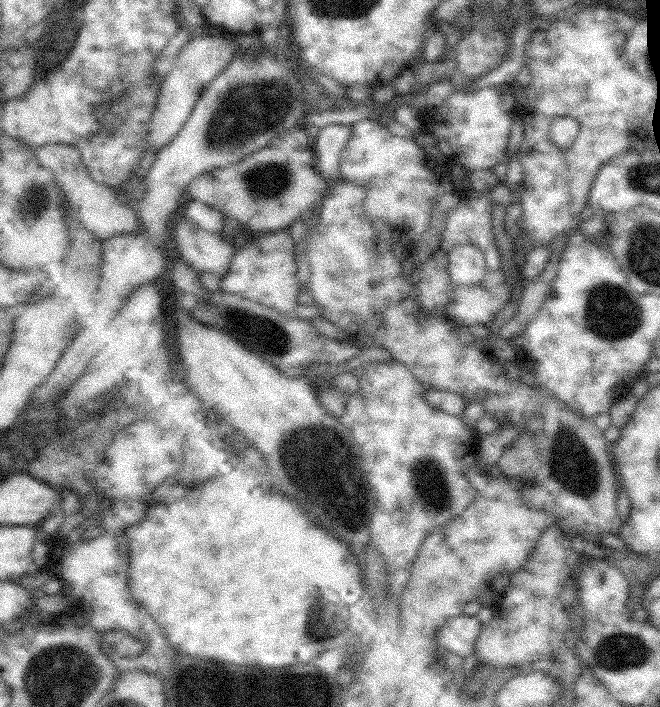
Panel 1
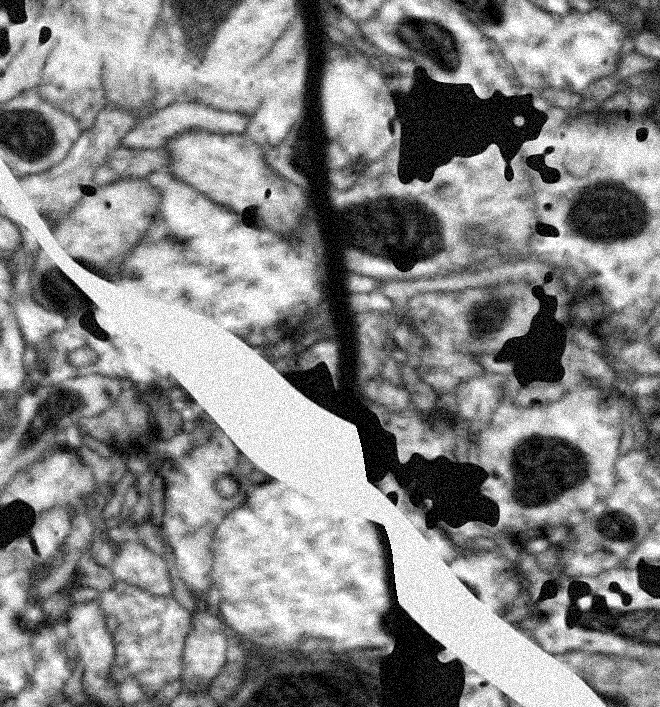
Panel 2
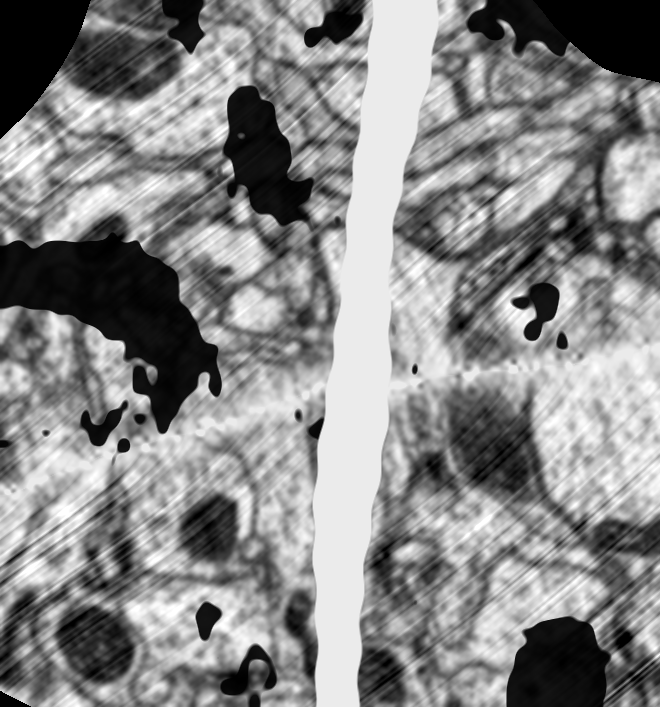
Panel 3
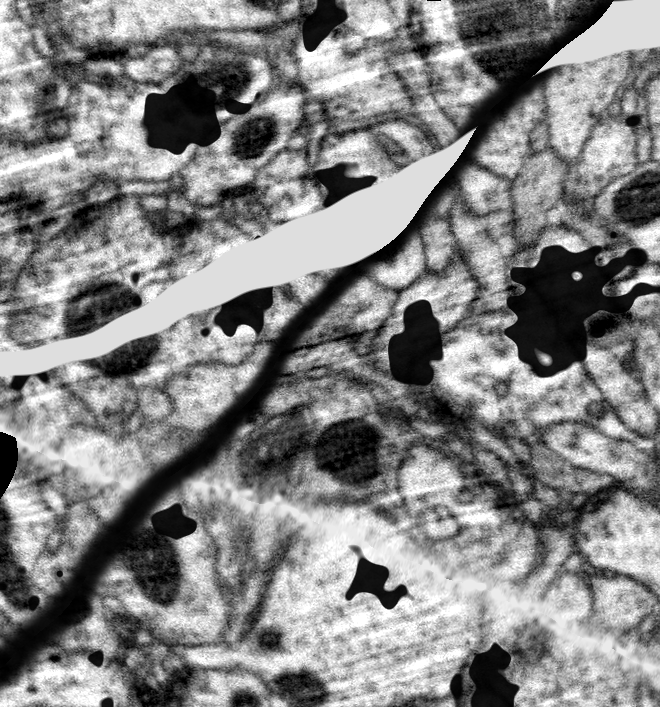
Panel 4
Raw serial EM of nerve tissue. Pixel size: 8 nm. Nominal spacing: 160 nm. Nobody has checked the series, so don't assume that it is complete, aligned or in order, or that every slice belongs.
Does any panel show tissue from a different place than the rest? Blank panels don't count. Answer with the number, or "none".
none

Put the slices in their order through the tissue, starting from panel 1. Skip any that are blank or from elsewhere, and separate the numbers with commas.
1, 3, 4, 2

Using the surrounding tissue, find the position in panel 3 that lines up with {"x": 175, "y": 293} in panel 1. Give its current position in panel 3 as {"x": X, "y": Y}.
{"x": 328, "y": 244}

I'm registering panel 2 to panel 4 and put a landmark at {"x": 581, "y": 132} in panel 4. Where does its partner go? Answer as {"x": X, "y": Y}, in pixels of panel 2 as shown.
{"x": 101, "y": 65}

